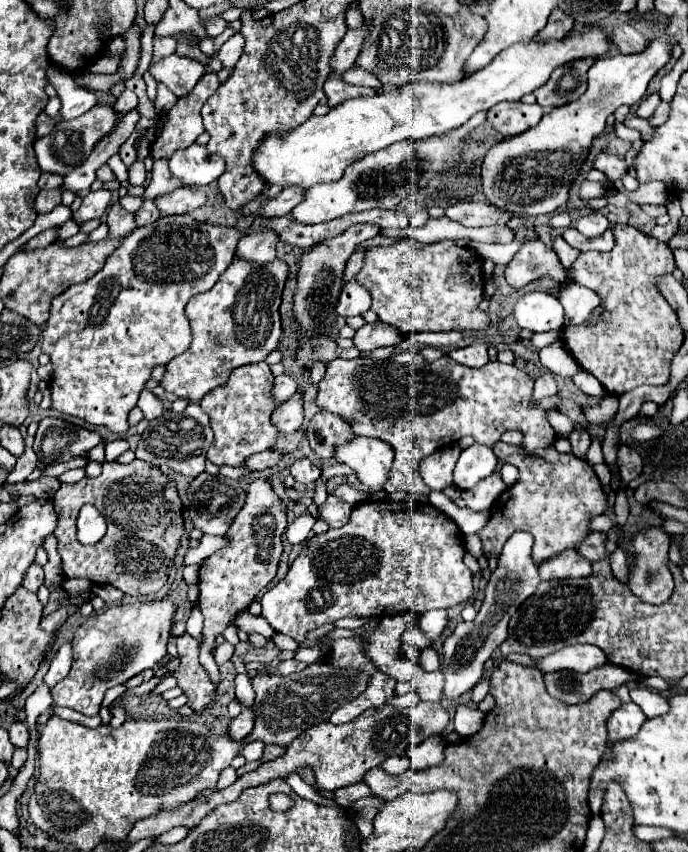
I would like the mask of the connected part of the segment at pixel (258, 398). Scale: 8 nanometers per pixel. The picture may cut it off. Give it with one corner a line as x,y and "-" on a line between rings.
256,362
256,364
248,364
248,366
240,366
240,368
232,370
232,374
224,386
214,388
200,400
200,406
210,416
210,426
214,430
214,444
208,448
208,460
212,464
242,466
246,462
246,458
250,458
252,454
270,450
276,444
280,434
278,434
278,428
274,428
272,420
270,420
272,410
274,410
274,402
270,398
272,386
274,386
274,374
272,374
270,366
266,362

